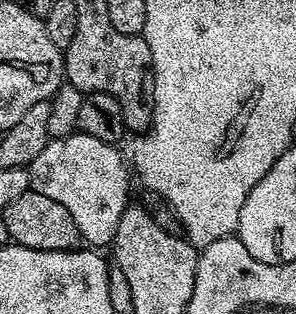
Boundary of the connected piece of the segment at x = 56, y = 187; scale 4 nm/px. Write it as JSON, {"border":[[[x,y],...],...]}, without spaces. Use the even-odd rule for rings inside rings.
{"border":[[[74,132],[65,138],[50,138],[43,152],[39,152],[27,168],[29,189],[63,204],[75,219],[82,239],[93,248],[108,247],[112,243],[119,228],[119,216],[123,216],[125,207],[131,202],[131,170],[126,155],[124,158],[117,150],[120,149],[114,143]]]}

